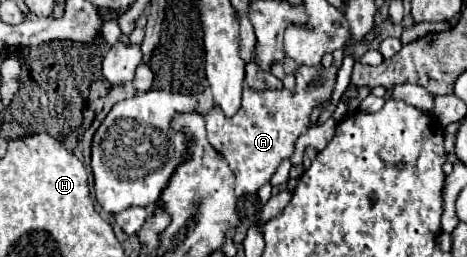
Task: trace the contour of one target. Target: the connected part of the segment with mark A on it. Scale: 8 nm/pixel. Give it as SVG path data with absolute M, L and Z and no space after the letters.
M338 48L332 52L334 62L330 68L304 66L304 64L298 66L294 90L268 88L262 92L254 92L244 84L242 106L232 118L224 116L218 106L206 112L208 142L228 160L236 178L234 186L238 196L258 192L258 188L264 186L270 180L270 176L276 172L280 162L294 154L296 140L310 128L310 114L314 106L326 102L334 92L336 74L342 64L344 50L346 48Z

